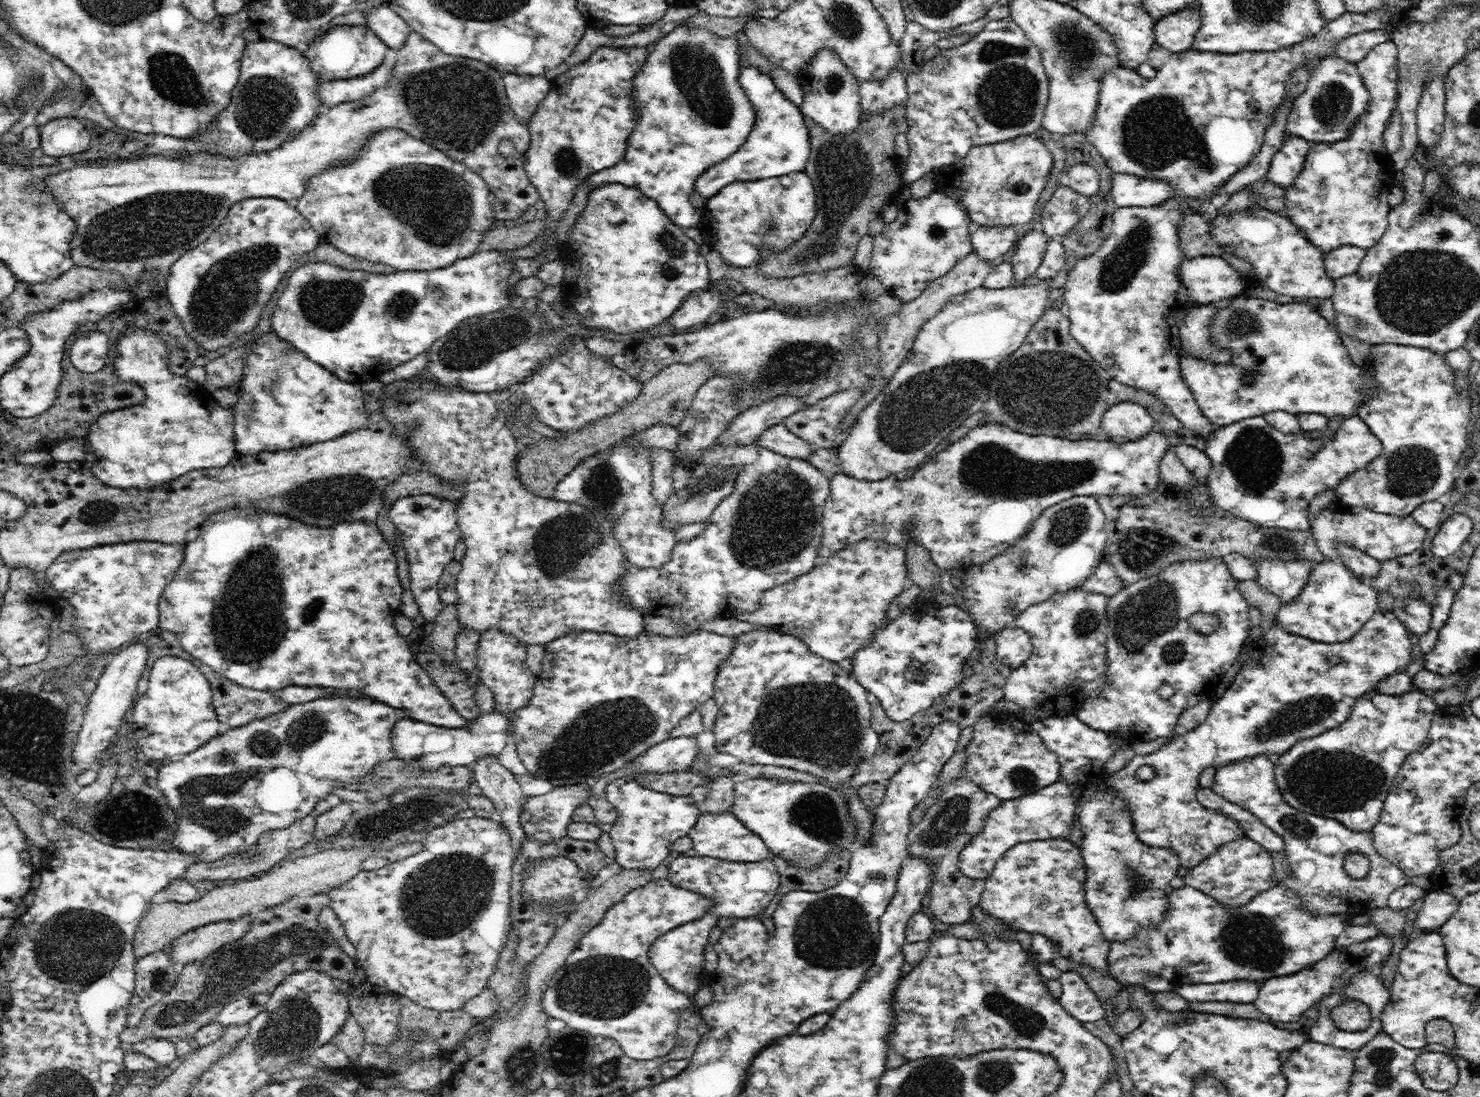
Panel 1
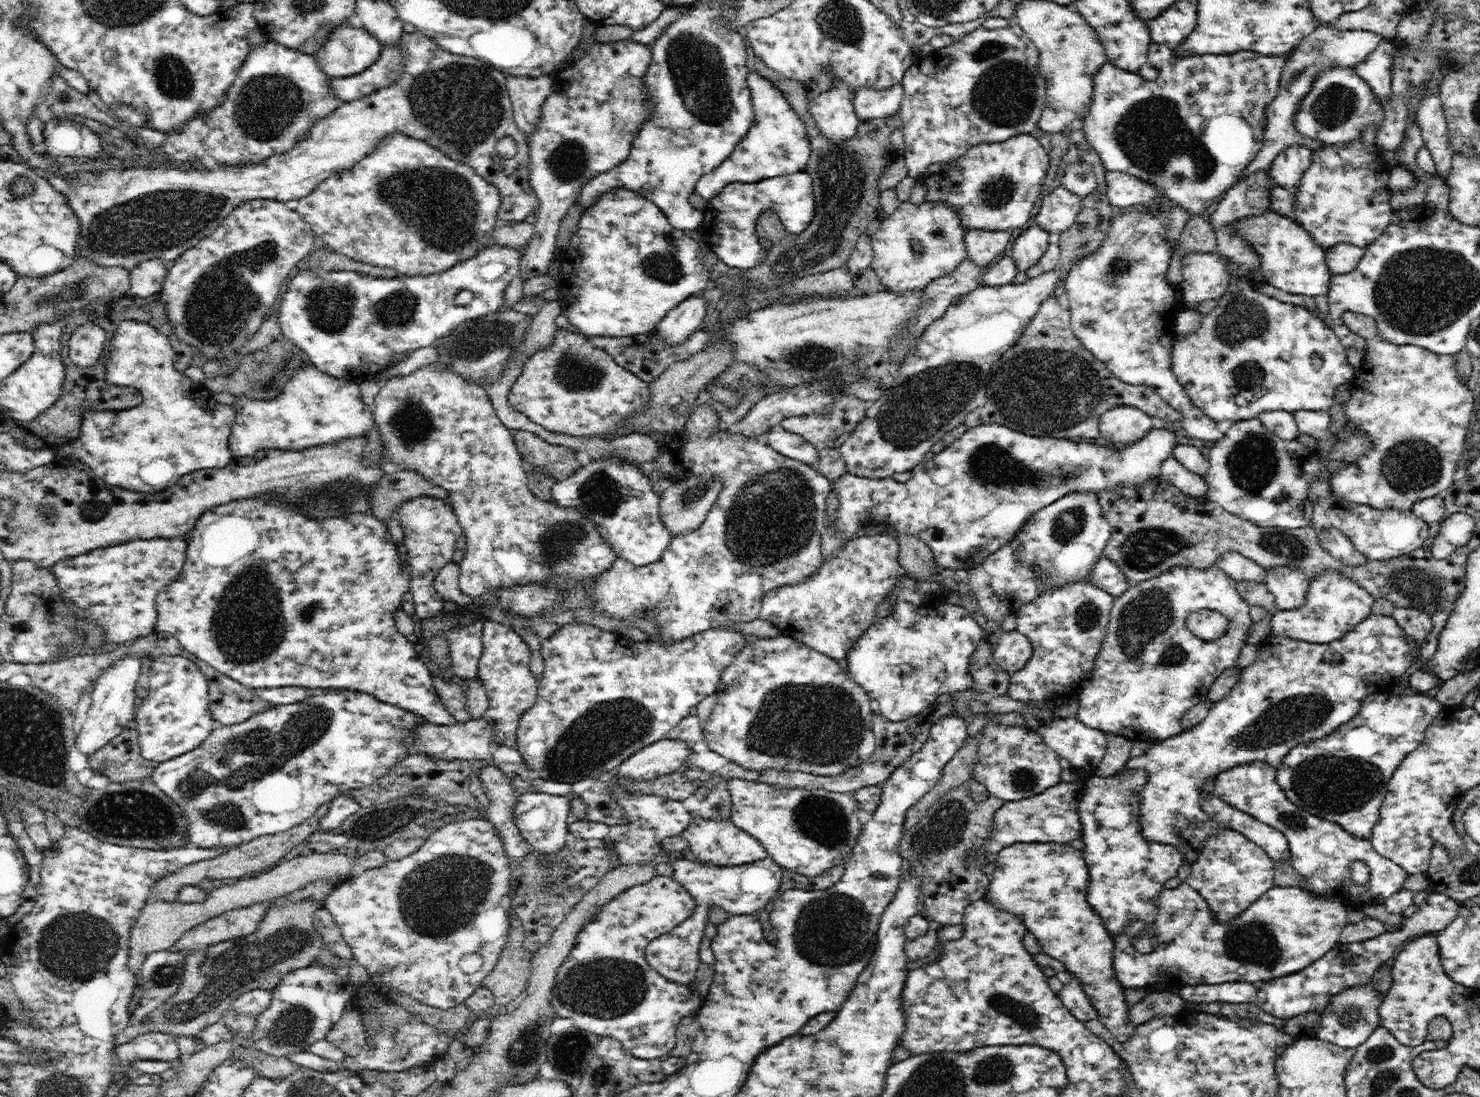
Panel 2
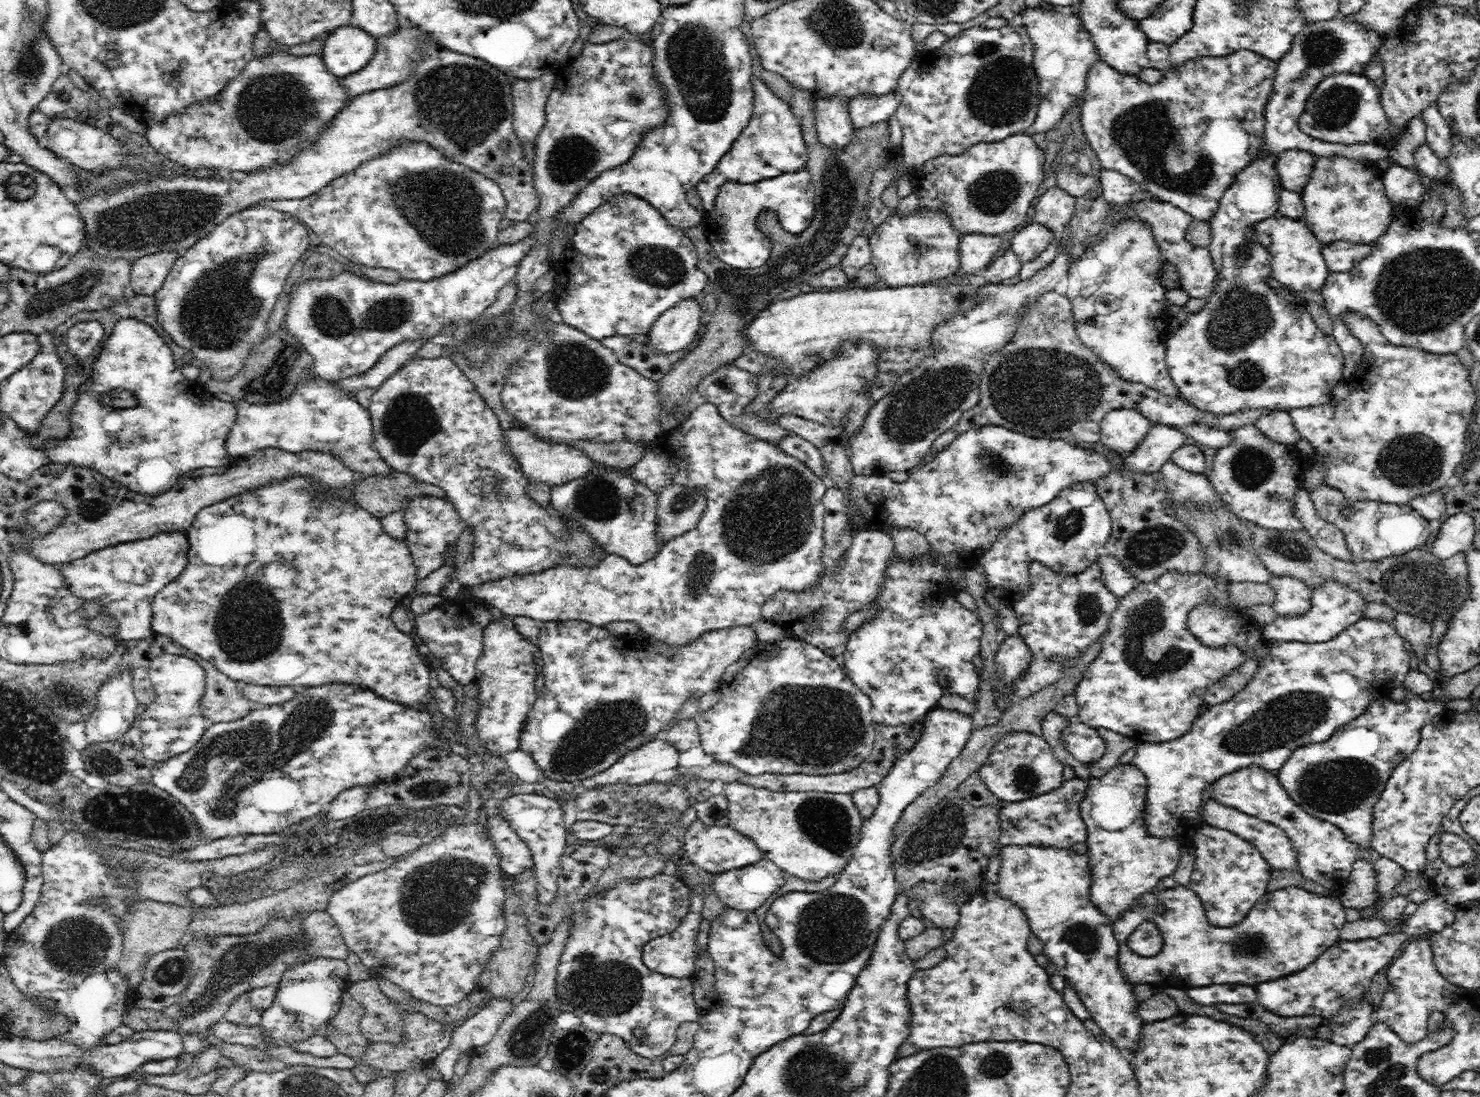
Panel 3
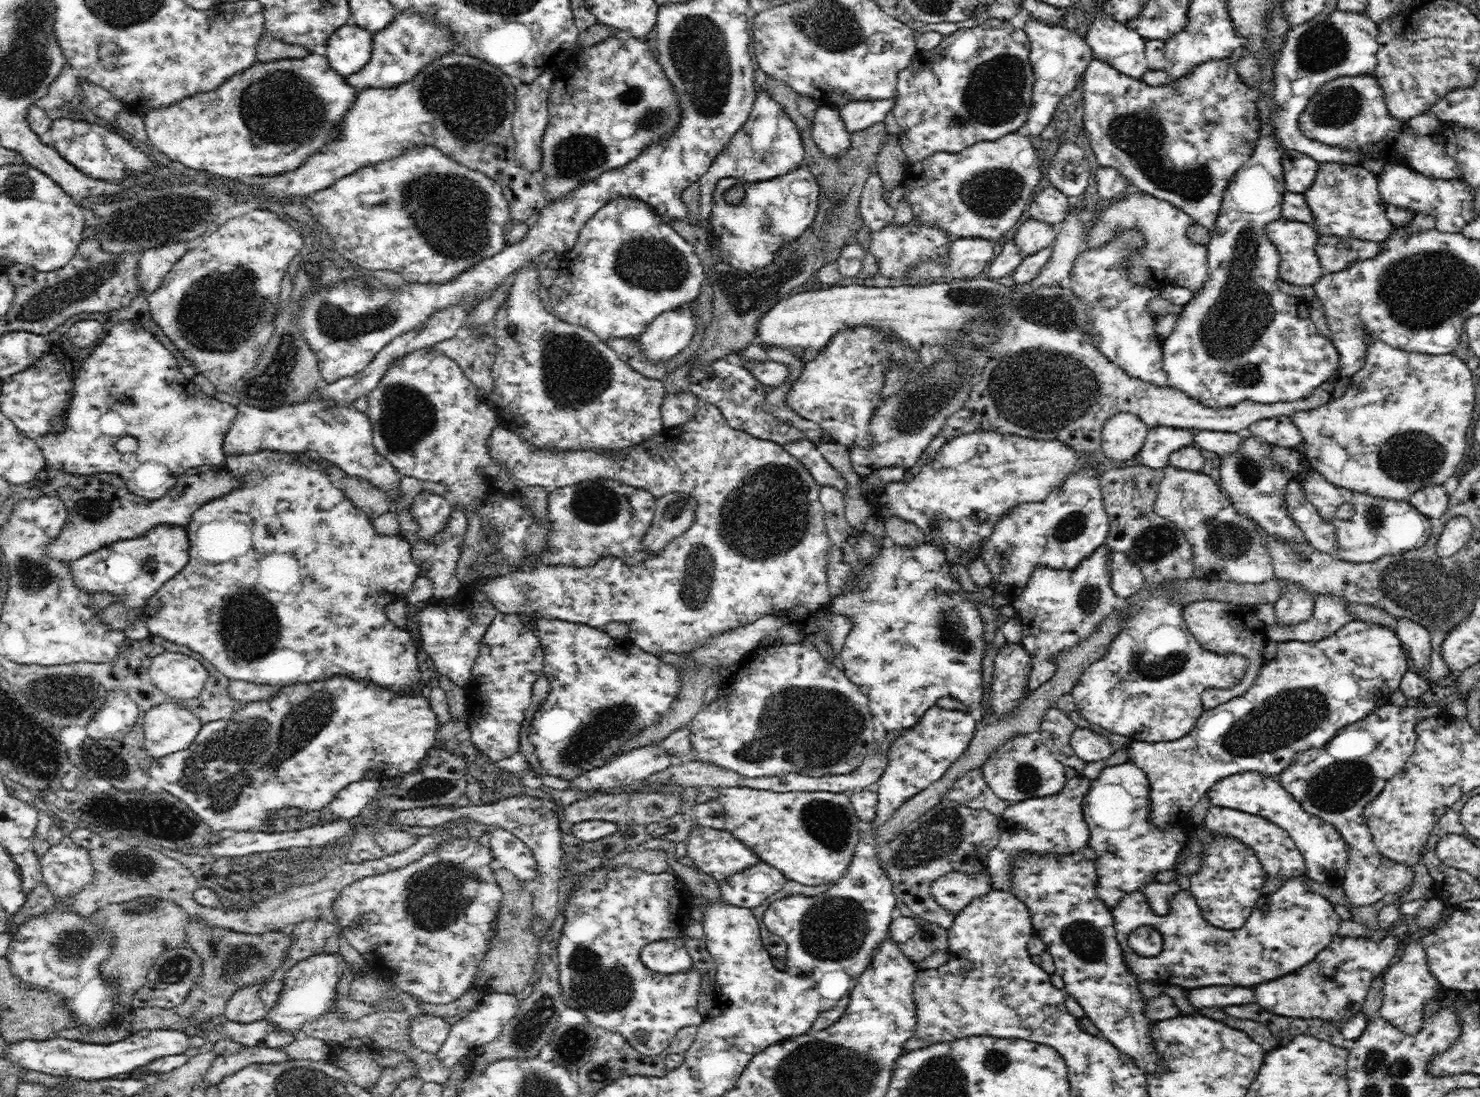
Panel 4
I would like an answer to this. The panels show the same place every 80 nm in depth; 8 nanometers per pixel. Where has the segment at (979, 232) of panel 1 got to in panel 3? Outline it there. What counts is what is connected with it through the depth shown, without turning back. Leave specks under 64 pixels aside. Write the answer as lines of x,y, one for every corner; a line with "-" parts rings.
962,234
958,249
960,263
958,273
966,276
981,274
992,262
994,254
1002,246
1003,238
991,234

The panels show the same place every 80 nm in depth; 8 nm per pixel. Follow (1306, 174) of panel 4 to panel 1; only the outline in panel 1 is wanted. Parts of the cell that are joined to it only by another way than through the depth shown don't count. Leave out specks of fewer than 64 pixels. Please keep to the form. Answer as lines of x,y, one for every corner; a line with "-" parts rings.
1288,135
1279,152
1272,159
1267,180
1281,187
1289,187
1303,169
1306,154
1312,143
1303,138

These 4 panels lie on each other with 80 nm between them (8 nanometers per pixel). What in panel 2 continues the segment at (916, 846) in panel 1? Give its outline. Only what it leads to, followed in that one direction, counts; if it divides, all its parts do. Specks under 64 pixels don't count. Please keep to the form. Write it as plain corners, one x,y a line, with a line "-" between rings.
971,778
965,785
952,787
952,790
942,795
942,798
939,798
928,809
924,819
902,832
898,851
902,857
904,871
915,872
919,876
920,897
924,900
928,919
935,920
943,926
960,924
964,918
964,908
987,895
991,878
984,874
985,858
981,852
984,841
990,836
996,810
999,810
1004,804
1004,801
990,795
984,786

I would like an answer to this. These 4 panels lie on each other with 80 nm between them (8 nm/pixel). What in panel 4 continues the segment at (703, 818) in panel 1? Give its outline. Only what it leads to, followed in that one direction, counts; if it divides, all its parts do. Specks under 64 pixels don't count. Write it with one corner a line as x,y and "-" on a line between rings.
696,825
691,829
687,844
687,856
692,858
694,867
702,873
710,875
717,882
724,882
742,870
746,870
761,860
752,849
736,839
730,831
726,829
718,830
712,827

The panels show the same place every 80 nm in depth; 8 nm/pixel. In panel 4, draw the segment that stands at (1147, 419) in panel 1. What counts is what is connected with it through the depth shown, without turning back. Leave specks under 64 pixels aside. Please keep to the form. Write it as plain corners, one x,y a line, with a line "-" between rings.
1119,412
1104,423
1100,450
1114,462
1134,459
1147,434
1148,427
1138,415

